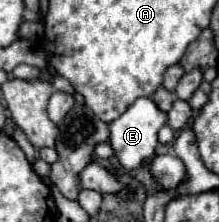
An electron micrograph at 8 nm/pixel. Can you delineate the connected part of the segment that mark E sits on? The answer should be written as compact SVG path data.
M139 97L129 111L125 111L119 119L109 123L109 145L115 151L115 157L125 169L137 169L141 163L149 161L157 147L157 133L167 123L167 113L163 113L151 99Z

